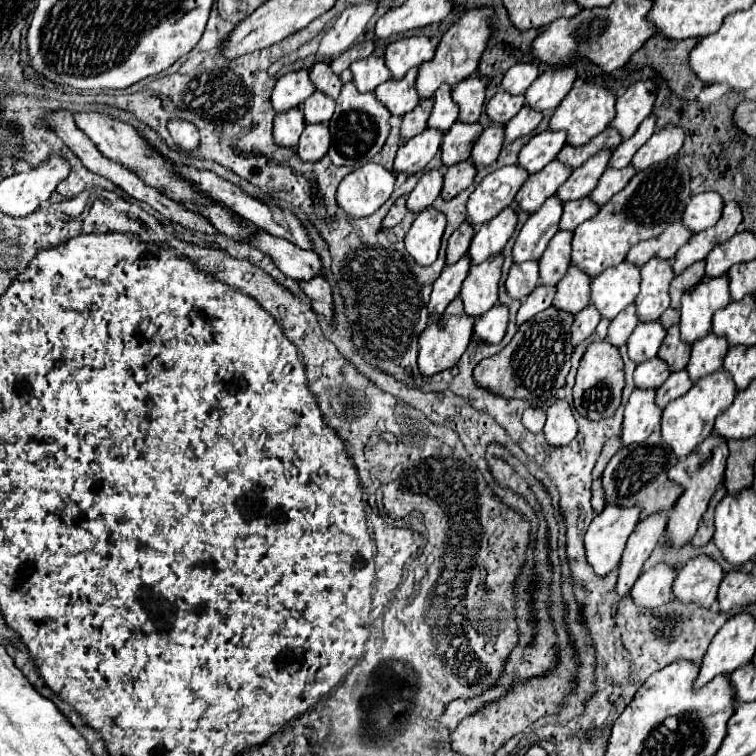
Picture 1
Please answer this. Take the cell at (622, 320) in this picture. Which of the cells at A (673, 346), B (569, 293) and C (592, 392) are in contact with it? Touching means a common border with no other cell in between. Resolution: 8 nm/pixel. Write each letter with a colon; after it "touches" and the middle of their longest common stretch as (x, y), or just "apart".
A: apart
B: apart
C: touches (611, 345)

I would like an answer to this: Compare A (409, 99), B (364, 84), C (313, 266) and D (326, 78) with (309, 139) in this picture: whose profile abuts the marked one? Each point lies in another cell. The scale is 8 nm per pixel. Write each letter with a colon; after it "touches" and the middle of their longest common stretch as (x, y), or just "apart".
A: apart
B: apart
C: apart
D: apart

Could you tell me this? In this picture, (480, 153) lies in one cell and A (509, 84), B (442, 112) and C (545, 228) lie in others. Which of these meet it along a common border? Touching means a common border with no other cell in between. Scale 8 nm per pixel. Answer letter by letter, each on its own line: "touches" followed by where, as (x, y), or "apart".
A: apart
B: apart
C: apart

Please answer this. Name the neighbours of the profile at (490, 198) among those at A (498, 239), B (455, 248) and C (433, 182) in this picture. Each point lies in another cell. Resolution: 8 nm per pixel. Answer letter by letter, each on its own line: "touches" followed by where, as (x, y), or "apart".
A: touches (492, 218)
B: touches (470, 224)
C: apart

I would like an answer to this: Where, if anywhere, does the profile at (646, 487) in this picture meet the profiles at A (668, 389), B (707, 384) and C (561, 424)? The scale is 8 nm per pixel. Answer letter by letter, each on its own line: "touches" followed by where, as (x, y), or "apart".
A: apart
B: touches (667, 444)
C: apart

